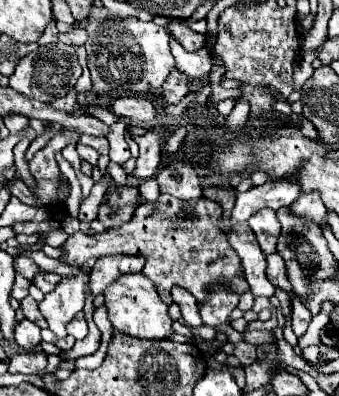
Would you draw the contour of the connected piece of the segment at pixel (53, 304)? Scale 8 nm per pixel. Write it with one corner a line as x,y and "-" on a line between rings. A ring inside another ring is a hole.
80,273
74,279
64,277
60,285
56,285
56,289
48,293
40,303
40,313
44,315
44,319
48,321
48,329
54,331
56,337
66,337
66,325
78,311
82,311
86,279
86,273

